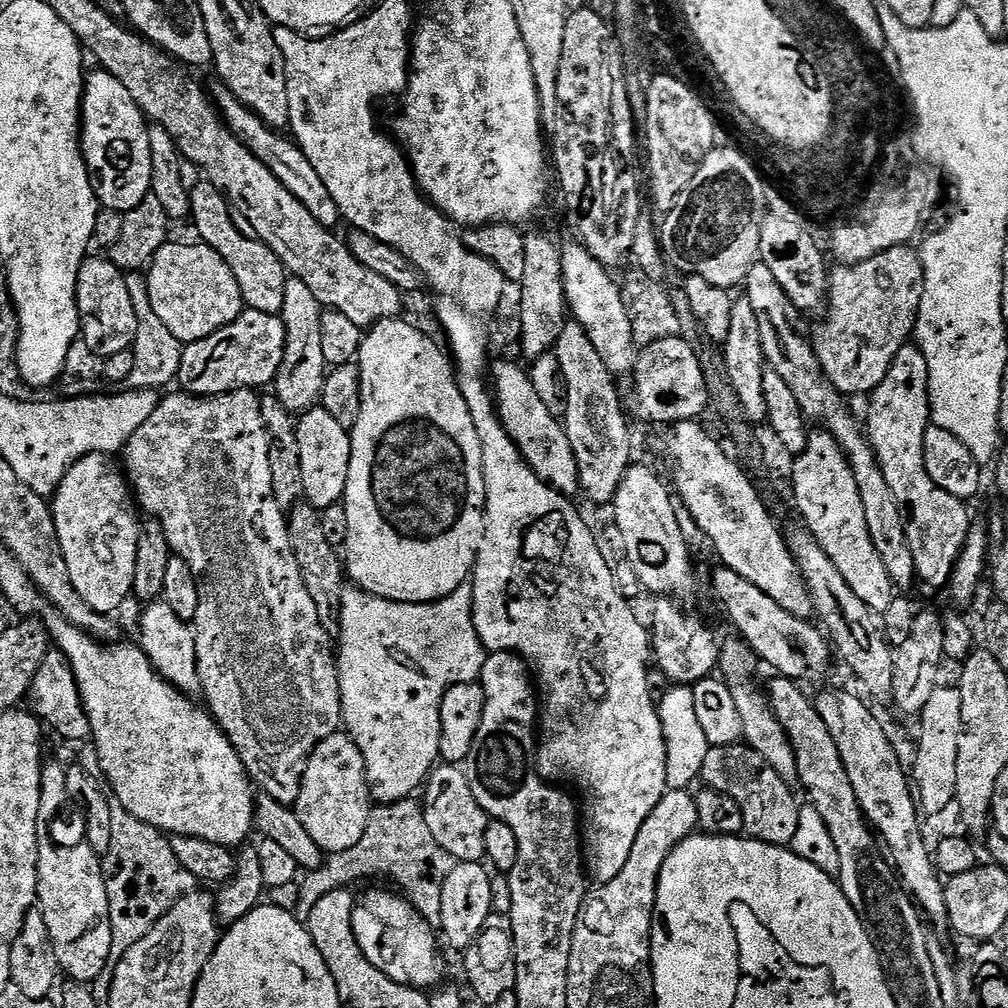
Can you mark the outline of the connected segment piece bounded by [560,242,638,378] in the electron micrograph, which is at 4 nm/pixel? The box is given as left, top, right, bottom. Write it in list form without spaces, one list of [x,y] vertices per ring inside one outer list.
[[[583,243],[564,244],[560,253],[562,258],[562,274],[564,275],[564,293],[568,299],[568,307],[575,321],[588,332],[594,346],[602,354],[602,360],[611,370],[612,375],[623,378],[636,366],[638,347],[632,333],[633,317],[629,305],[624,305],[624,296],[618,285],[612,281],[613,274],[603,266]]]

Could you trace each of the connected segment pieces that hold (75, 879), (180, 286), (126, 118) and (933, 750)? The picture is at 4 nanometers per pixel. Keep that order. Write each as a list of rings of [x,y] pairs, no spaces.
[[[45,763],[42,770],[42,786],[40,787],[40,801],[38,802],[38,886],[36,898],[38,907],[46,918],[46,928],[50,930],[50,942],[56,955],[56,962],[61,973],[73,981],[92,982],[104,972],[104,967],[109,967],[111,958],[111,922],[110,898],[106,894],[104,881],[104,865],[101,853],[96,852],[86,842],[72,844],[63,848],[56,844],[52,832],[48,827],[56,820],[56,815],[63,810],[64,804],[69,803],[66,790],[68,768],[65,765]]]
[[[164,243],[146,272],[150,306],[154,306],[154,314],[162,318],[170,334],[174,334],[174,338],[184,345],[222,330],[239,318],[246,308],[238,278],[234,278],[227,262],[208,244],[195,243]]]
[[[103,70],[89,71],[84,81],[82,133],[84,161],[95,184],[96,198],[105,209],[125,214],[152,190],[150,127],[144,111],[130,98],[130,90]]]
[[[937,685],[933,695],[926,702],[918,717],[920,736],[916,743],[916,755],[912,761],[914,774],[912,782],[921,811],[926,815],[938,814],[944,807],[956,799],[958,744],[964,730],[962,722],[962,700],[957,687]]]

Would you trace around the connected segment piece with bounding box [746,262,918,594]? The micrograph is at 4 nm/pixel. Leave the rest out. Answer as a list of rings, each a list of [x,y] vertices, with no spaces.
[[[758,262],[748,272],[747,288],[746,298],[754,306],[754,312],[758,314],[767,367],[777,372],[782,382],[786,382],[786,386],[790,386],[794,398],[798,398],[798,406],[804,412],[804,419],[831,433],[839,442],[844,457],[854,470],[858,492],[862,494],[862,508],[866,510],[866,526],[870,530],[874,550],[878,550],[878,558],[882,558],[882,566],[886,566],[886,574],[890,574],[893,589],[900,594],[911,593],[911,588],[917,587],[918,577],[914,566],[914,554],[906,538],[904,514],[894,498],[894,490],[890,490],[889,484],[886,483],[880,463],[876,461],[876,451],[872,448],[861,421],[859,424],[855,414],[848,409],[849,401],[844,393],[834,387],[830,378],[826,378],[811,339],[806,332],[804,336],[805,317],[800,309],[794,306],[786,290],[778,286],[774,274],[770,274],[770,270],[762,262]]]

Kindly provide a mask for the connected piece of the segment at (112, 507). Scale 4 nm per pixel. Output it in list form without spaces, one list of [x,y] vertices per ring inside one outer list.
[[[102,452],[84,456],[68,471],[50,504],[58,538],[62,542],[62,554],[66,554],[66,567],[70,569],[70,582],[74,582],[74,590],[82,594],[89,606],[105,614],[116,614],[127,602],[128,596],[130,600],[133,595],[138,538],[142,531],[142,524],[136,521],[137,509],[130,499],[130,485],[125,473],[118,467],[117,461],[115,464],[112,460],[115,459],[111,455]]]

